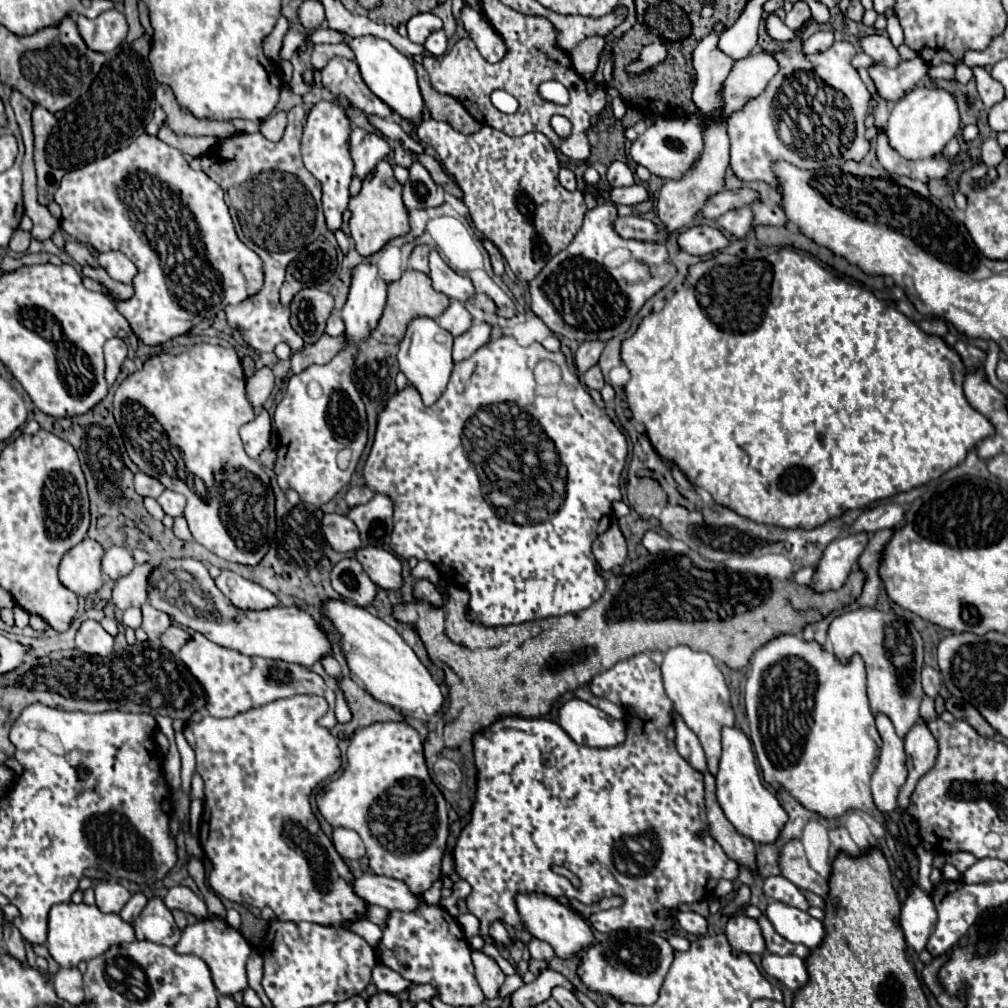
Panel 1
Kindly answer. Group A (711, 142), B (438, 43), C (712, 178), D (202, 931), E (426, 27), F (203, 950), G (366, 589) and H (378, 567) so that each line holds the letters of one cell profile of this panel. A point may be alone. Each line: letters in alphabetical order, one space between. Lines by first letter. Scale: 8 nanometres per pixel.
A C
B
D F
E
G
H

